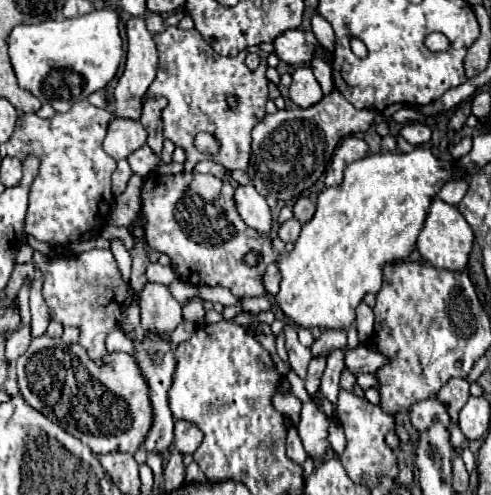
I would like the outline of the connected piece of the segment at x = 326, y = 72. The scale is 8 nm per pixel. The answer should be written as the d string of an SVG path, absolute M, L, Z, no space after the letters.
M314 58L310 64L312 64L312 70L316 70L316 80L318 80L318 84L322 86L322 92L324 92L324 94L334 92L332 68L330 68L330 64L326 64L326 62L320 60L320 58Z

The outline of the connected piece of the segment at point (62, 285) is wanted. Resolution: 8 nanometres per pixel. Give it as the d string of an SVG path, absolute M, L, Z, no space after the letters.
M88 250L68 258L44 258L40 252L34 252L32 262L18 264L12 272L12 278L6 286L6 294L12 298L12 306L16 306L16 292L20 290L26 278L34 276L34 266L44 272L44 300L52 310L52 318L62 322L64 326L80 328L80 344L88 350L94 362L100 362L102 354L106 354L104 338L114 328L120 326L124 312L130 304L130 288L124 286L120 278L120 270L110 250Z

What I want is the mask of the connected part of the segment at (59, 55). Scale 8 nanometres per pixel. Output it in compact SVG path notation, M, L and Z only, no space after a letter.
M104 6L76 18L20 24L10 32L8 48L18 84L42 102L50 102L54 110L66 112L74 102L102 90L116 76L124 52L120 16L116 8Z

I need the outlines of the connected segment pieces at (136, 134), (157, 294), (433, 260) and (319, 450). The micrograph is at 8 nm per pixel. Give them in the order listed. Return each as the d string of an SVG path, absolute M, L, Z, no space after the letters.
M114 118L104 138L104 150L114 160L128 158L134 150L146 144L146 138L148 138L148 132L140 122L126 120L126 118Z
M146 284L140 294L140 310L144 330L166 334L174 332L176 326L182 322L182 306L162 284Z
M434 198L430 212L426 216L424 228L420 230L418 240L416 240L416 248L422 254L422 258L428 260L434 268L444 268L450 272L462 272L468 264L470 254L472 254L472 246L474 246L474 232L468 226L468 222L462 218L458 208Z
M310 396L308 402L304 402L302 406L298 434L302 438L306 452L314 460L322 458L328 448L328 428L330 428L330 418L324 414L320 402L314 396Z

